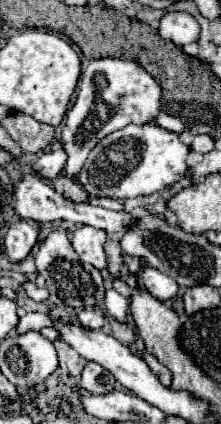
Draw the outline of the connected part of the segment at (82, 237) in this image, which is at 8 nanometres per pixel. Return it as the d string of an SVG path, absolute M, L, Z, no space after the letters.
M81 226L73 232L71 244L83 262L89 262L97 270L103 270L107 264L105 252L103 252L105 238L107 238L107 234L103 230L97 230L93 226Z

